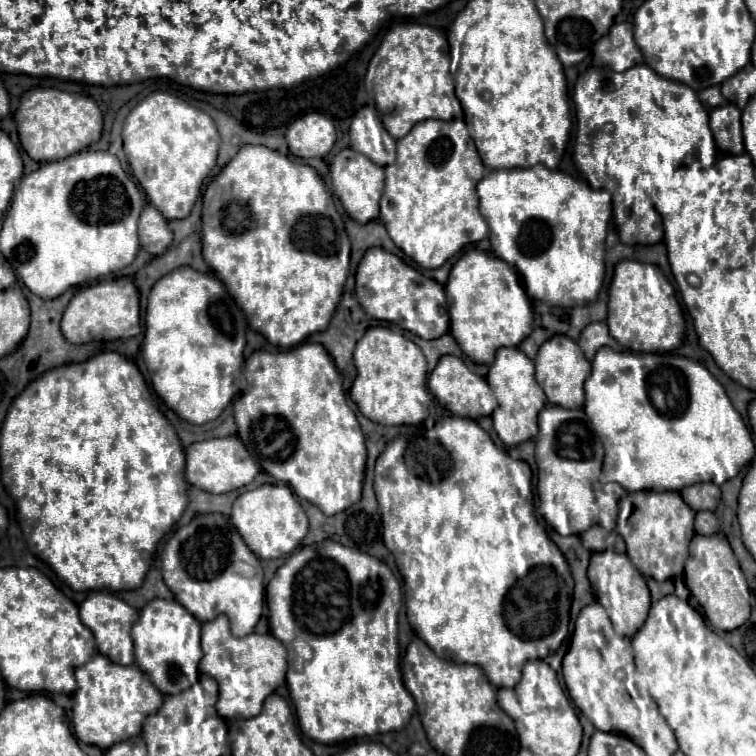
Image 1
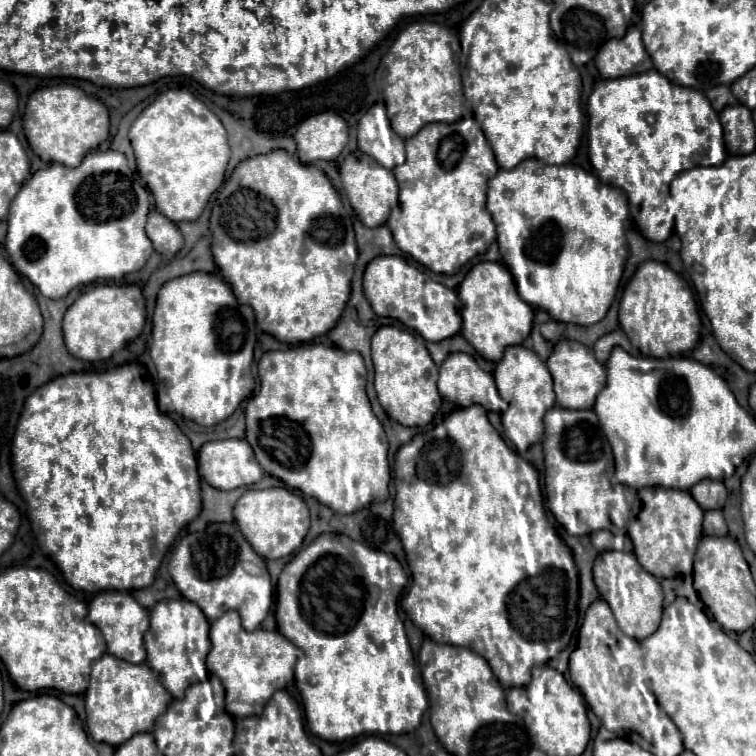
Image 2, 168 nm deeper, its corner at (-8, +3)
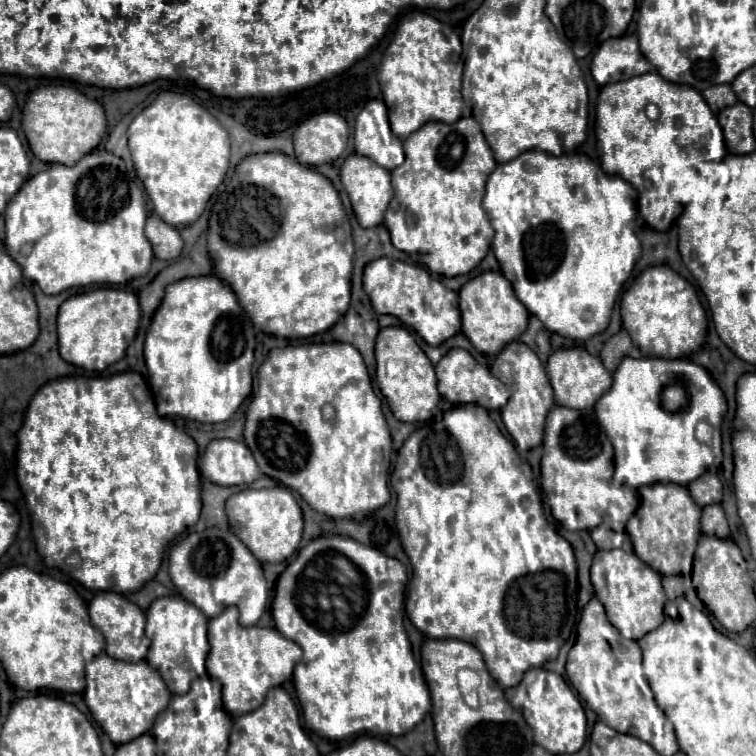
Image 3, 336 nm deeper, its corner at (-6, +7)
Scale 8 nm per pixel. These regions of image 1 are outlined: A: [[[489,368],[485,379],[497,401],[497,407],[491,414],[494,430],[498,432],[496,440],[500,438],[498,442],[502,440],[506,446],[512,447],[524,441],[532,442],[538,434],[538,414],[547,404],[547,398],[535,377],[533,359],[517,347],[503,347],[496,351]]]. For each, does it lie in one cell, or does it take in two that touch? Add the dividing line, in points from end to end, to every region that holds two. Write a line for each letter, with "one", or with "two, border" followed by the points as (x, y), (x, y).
A: one

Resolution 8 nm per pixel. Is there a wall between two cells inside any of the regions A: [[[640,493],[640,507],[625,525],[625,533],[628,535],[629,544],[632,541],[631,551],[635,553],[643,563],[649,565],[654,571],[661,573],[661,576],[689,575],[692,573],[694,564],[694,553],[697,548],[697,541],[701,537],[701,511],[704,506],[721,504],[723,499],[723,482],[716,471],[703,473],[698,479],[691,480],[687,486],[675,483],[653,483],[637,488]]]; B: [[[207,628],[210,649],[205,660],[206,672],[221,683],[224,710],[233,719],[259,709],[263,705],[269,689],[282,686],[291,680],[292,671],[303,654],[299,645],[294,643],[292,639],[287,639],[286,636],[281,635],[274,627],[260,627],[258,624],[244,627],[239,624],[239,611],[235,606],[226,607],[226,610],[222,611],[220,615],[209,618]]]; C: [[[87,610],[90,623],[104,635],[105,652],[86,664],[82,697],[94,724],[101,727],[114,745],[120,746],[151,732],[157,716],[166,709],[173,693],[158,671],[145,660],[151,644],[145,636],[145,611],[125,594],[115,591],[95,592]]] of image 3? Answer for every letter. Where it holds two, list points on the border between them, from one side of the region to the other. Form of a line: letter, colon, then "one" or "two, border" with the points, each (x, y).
A: two, border (687, 486), (686, 489), (689, 495), (701, 508)
B: one
C: two, border (105, 653), (113, 658), (120, 658), (122, 660), (144, 660)

